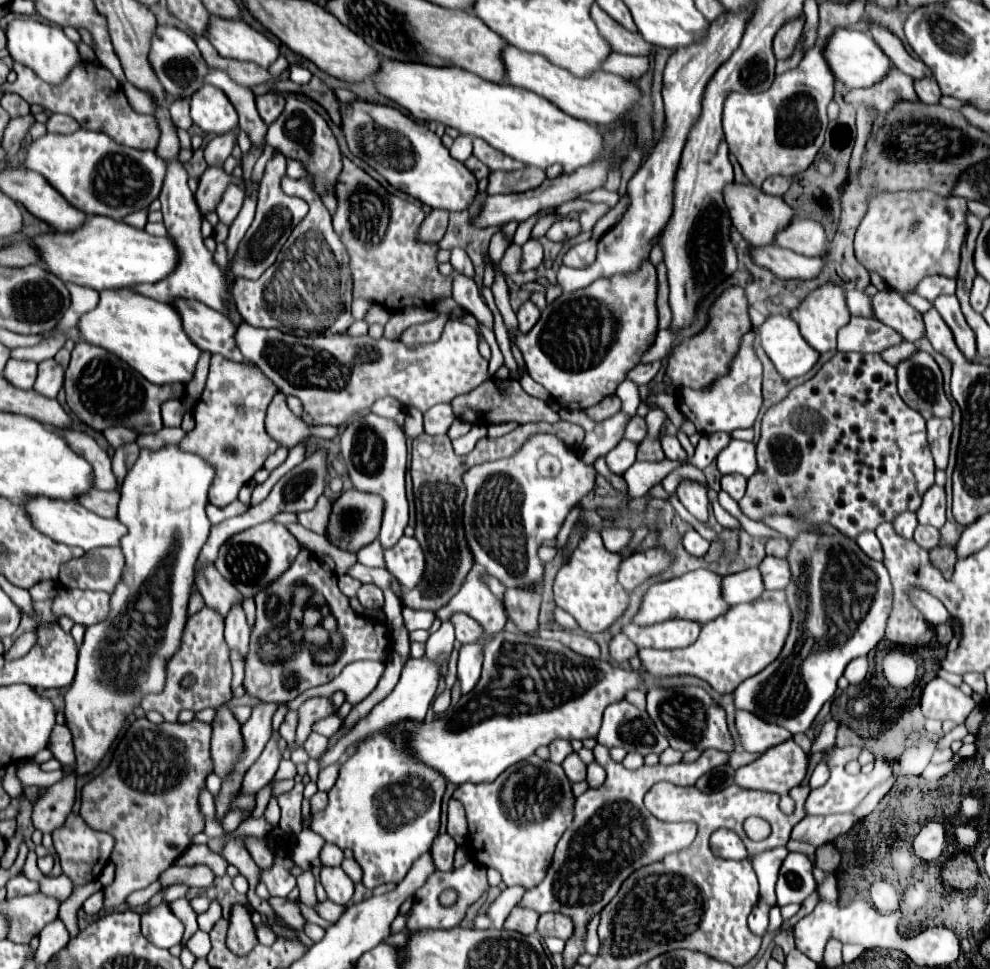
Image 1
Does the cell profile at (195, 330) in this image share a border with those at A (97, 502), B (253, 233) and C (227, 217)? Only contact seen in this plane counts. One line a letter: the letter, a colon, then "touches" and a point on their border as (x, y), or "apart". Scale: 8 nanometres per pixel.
A: apart
B: apart
C: apart

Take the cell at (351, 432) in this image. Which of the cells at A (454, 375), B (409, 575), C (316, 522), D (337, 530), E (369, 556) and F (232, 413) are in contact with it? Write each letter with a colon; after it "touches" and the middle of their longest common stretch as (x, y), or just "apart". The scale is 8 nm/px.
A: touches (347, 421)
B: touches (394, 544)
C: apart
D: touches (383, 502)
E: touches (380, 544)
F: apart

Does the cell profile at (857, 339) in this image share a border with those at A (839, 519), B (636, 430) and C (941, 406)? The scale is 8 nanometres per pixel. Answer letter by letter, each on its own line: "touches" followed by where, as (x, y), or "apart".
A: touches (857, 352)
B: apart
C: apart

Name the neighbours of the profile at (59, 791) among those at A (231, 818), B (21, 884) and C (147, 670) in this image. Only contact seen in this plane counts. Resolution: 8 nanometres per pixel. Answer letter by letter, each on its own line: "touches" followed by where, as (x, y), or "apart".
A: apart
B: apart
C: touches (71, 774)

